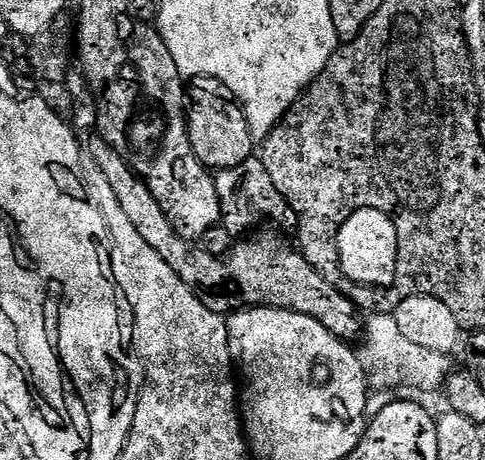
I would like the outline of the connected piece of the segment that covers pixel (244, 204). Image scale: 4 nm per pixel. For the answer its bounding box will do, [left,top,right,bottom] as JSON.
[212,157,298,237]

